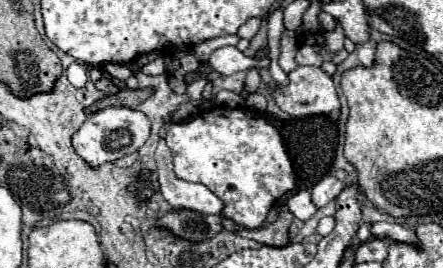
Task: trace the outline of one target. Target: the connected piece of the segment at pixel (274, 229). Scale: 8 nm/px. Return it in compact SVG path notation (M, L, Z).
M282 207L280 215L274 223L270 223L266 227L258 227L258 229L238 229L238 235L254 239L262 245L284 247L288 243L288 229L290 229L292 219L294 219L294 215L286 207Z

